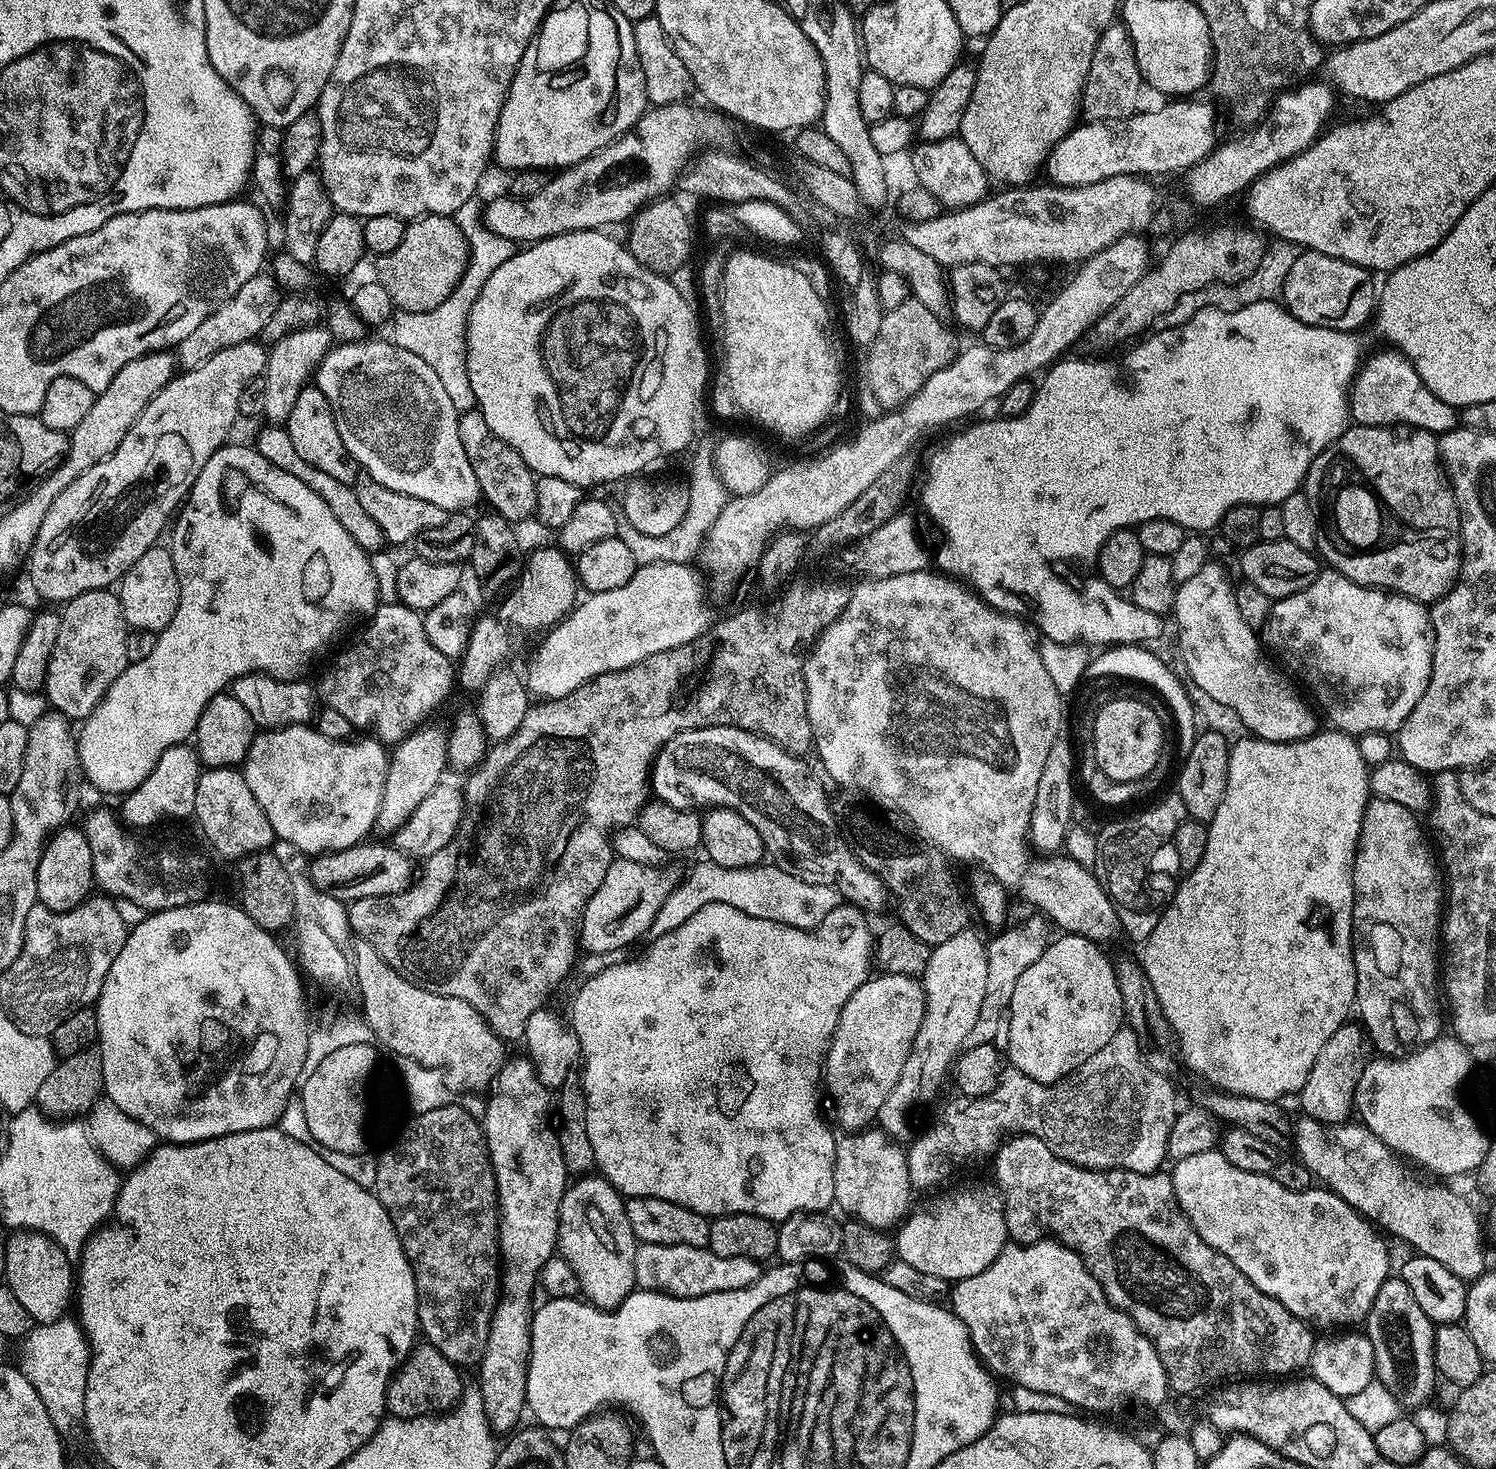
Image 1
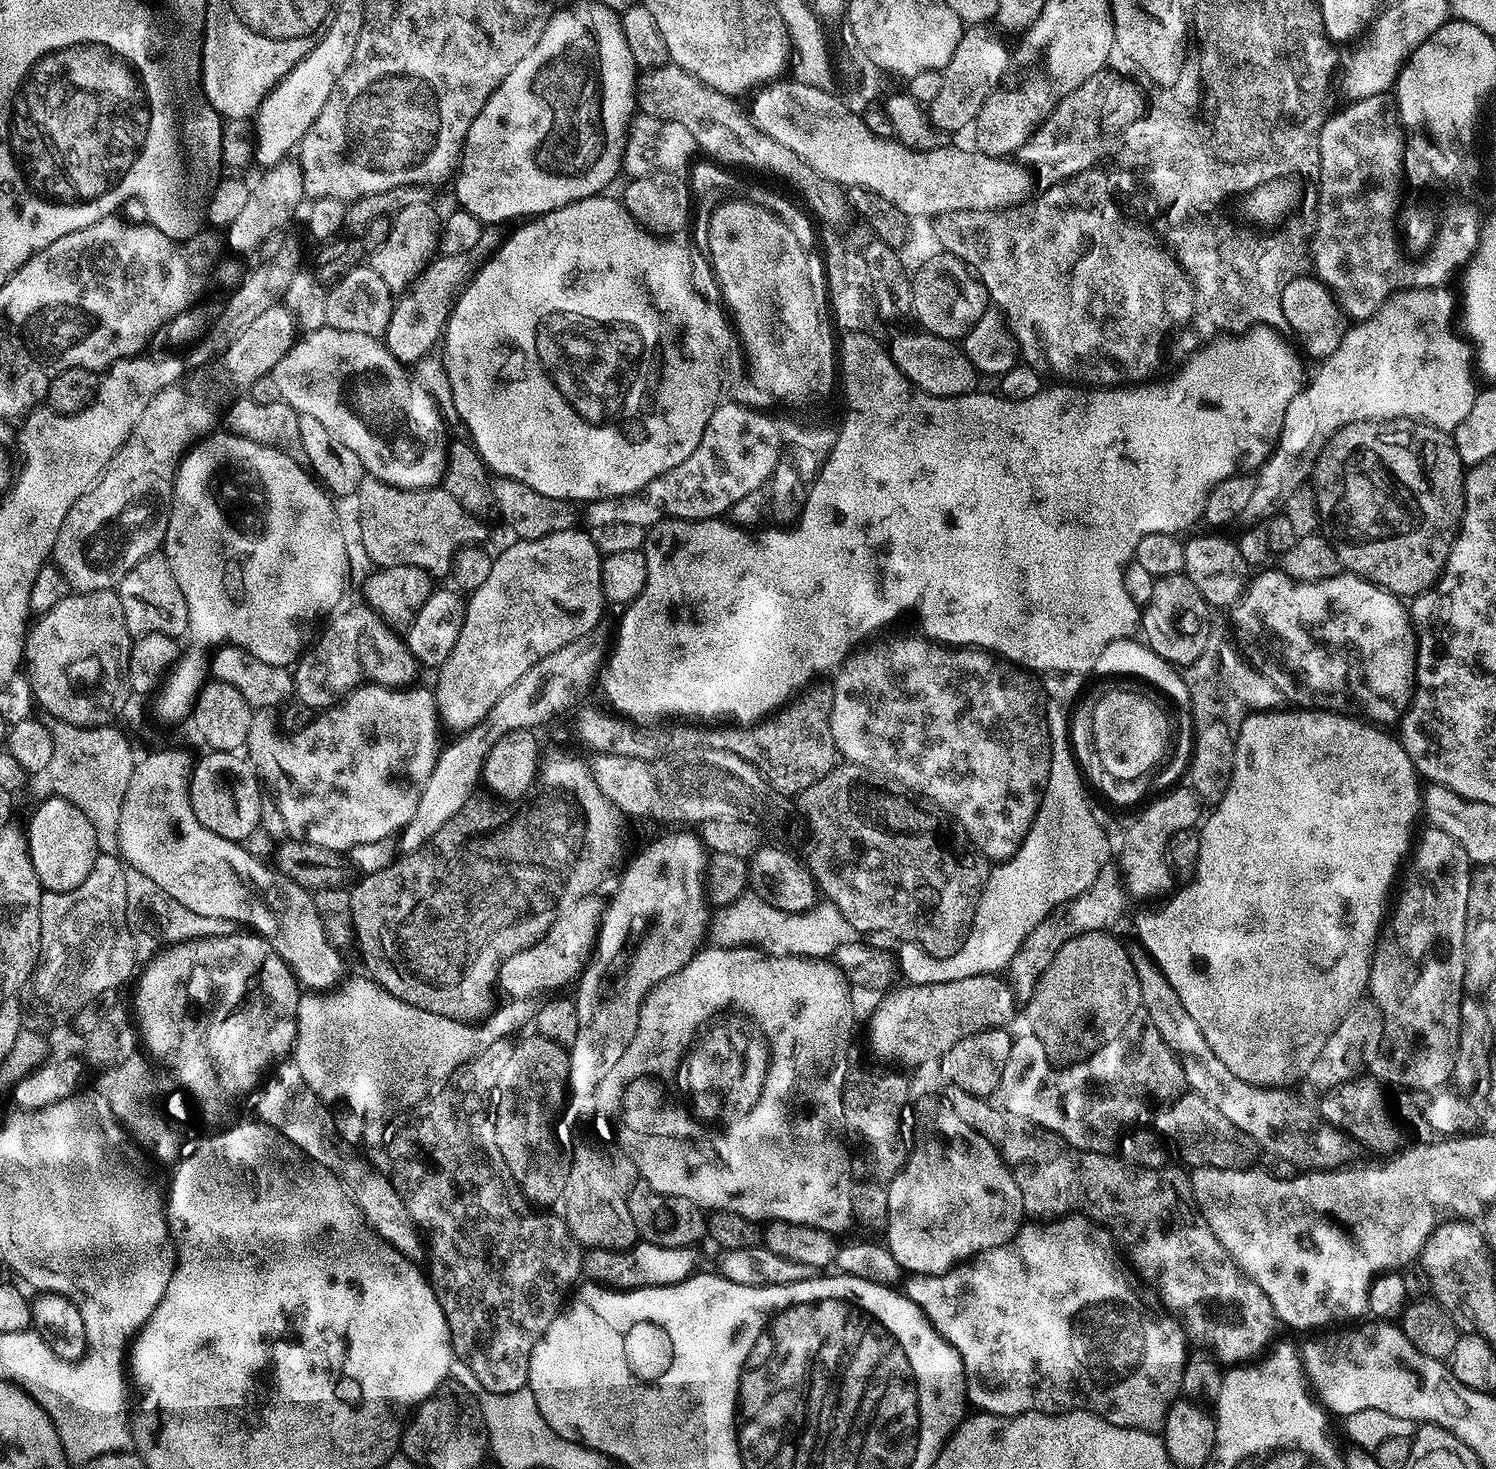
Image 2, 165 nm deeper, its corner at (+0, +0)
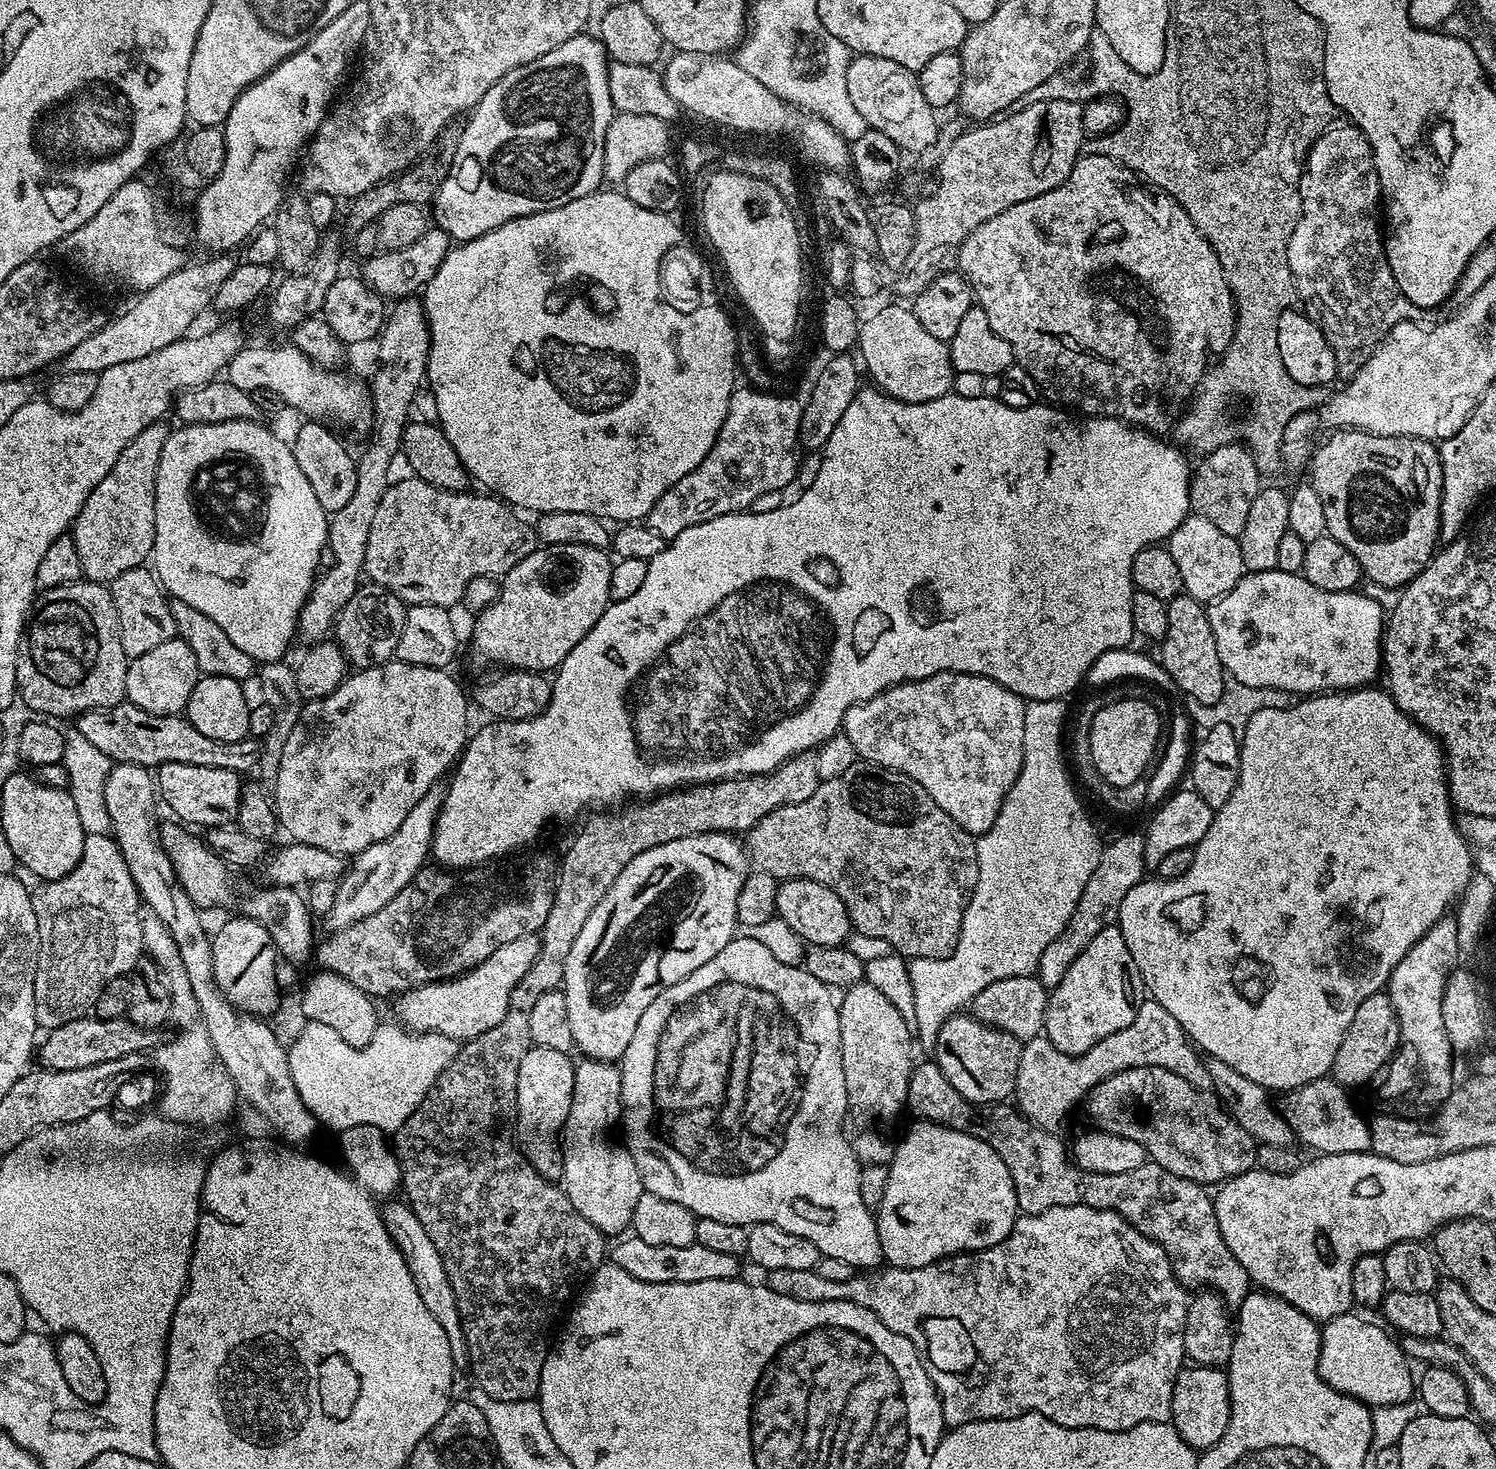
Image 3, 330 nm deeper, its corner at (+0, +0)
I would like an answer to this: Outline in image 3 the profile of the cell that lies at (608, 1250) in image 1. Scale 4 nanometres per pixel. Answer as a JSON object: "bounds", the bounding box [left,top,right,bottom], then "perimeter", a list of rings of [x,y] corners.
{"bounds":[562,1060,646,1238],"perimeter":[[[606,1060],[581,1061],[575,1065],[573,1104],[562,1129],[562,1187],[586,1222],[592,1222],[605,1237],[616,1238],[629,1231],[634,1206],[646,1189],[627,1147],[612,1141],[612,1127],[622,1116],[619,1067]]]}

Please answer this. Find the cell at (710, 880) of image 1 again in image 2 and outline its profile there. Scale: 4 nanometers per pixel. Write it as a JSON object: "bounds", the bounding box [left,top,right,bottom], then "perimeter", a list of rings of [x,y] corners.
{"bounds":[706,894,862,958],"perimeter":[[[745,894],[715,909],[712,921],[707,921],[706,936],[718,948],[758,948],[770,956],[806,956],[828,958],[838,946],[858,942],[862,933],[834,905],[816,902],[802,912],[787,912],[770,906],[764,900]]]}

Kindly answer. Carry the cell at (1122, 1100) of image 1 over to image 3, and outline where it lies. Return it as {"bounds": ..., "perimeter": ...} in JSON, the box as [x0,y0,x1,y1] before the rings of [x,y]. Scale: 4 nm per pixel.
{"bounds":[1014,999,1208,1133],"perimeter":[[[1145,999],[1140,1005],[1138,1014],[1126,1030],[1110,1034],[1098,1046],[1094,1046],[1081,1056],[1062,1054],[1041,1034],[1033,1040],[1023,1041],[1020,1050],[1020,1061],[1016,1064],[1014,1077],[1014,1100],[1019,1115],[1034,1127],[1044,1132],[1059,1133],[1068,1111],[1076,1103],[1083,1101],[1092,1087],[1101,1084],[1106,1078],[1134,1066],[1162,1066],[1178,1078],[1186,1078],[1195,1088],[1204,1088],[1208,1084],[1208,1069],[1201,1053],[1197,1051],[1184,1027],[1157,1000]]]}

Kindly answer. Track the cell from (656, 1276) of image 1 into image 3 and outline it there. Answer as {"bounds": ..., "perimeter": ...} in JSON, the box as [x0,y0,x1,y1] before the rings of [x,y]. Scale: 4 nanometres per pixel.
{"bounds":[766,1204,1190,1432],"perimeter":[[[1079,1204],[1054,1206],[1033,1216],[1020,1214],[1017,1215],[1012,1232],[998,1246],[990,1246],[980,1252],[961,1252],[959,1256],[946,1256],[937,1264],[927,1264],[921,1268],[888,1266],[871,1274],[854,1274],[846,1282],[830,1282],[814,1270],[773,1268],[767,1276],[766,1287],[774,1290],[774,1294],[798,1298],[802,1302],[854,1302],[858,1306],[869,1308],[891,1332],[907,1338],[920,1352],[926,1374],[939,1391],[942,1414],[948,1428],[957,1428],[975,1420],[1009,1420],[1011,1416],[1021,1416],[1027,1412],[1042,1414],[1058,1426],[1097,1428],[1107,1432],[1125,1432],[1139,1424],[1167,1424],[1171,1421],[1174,1382],[1186,1364],[1184,1327],[1190,1296],[1178,1282],[1166,1250],[1162,1250],[1158,1242],[1146,1238],[1116,1212]]]}

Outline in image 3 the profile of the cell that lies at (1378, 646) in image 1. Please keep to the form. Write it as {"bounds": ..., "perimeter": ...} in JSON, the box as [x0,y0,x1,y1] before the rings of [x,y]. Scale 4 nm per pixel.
{"bounds":[1207,571,1386,698],"perimeter":[[[1245,571],[1234,590],[1211,601],[1207,609],[1210,630],[1214,630],[1214,646],[1218,650],[1218,658],[1225,673],[1235,683],[1248,687],[1277,688],[1307,698],[1313,694],[1363,688],[1371,685],[1375,681],[1372,679],[1379,672],[1381,675],[1386,608],[1372,594],[1363,596],[1360,590],[1322,590],[1305,580],[1303,575],[1294,572]]]}

